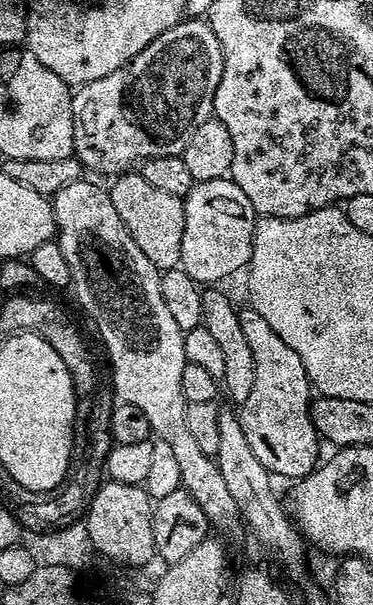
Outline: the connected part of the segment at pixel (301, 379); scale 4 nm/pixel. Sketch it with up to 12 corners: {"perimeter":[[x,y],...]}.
{"perimeter":[[242,310],[255,382],[243,434],[270,475],[317,470],[299,353]]}

